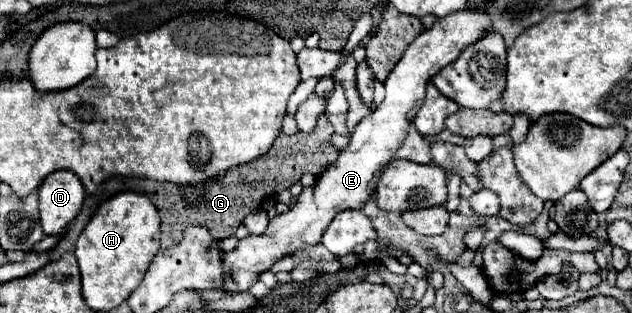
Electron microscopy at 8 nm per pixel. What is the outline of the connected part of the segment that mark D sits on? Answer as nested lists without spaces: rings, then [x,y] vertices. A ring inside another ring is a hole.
[[[67,169],[45,177],[39,187],[41,227],[47,235],[61,233],[69,221],[77,217],[85,199],[85,189],[79,177]]]

